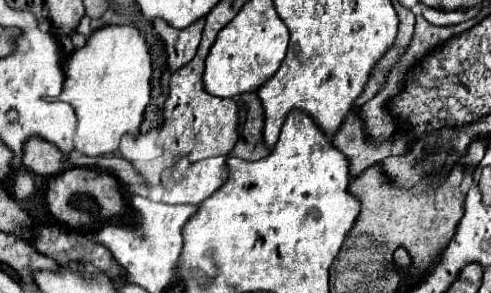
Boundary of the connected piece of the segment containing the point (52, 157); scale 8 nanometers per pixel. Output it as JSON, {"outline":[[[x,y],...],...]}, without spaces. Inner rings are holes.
{"outline":[[[31,137],[23,147],[23,165],[35,175],[49,177],[59,175],[65,169],[67,159],[53,143]]]}

